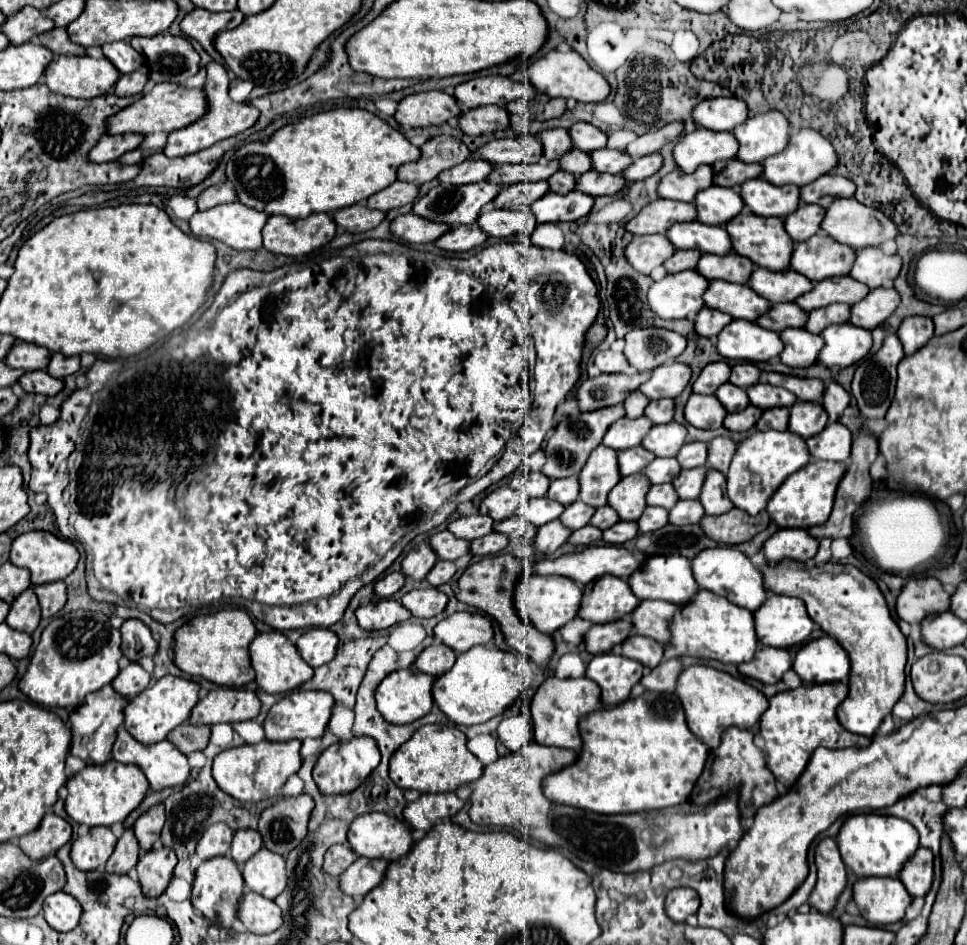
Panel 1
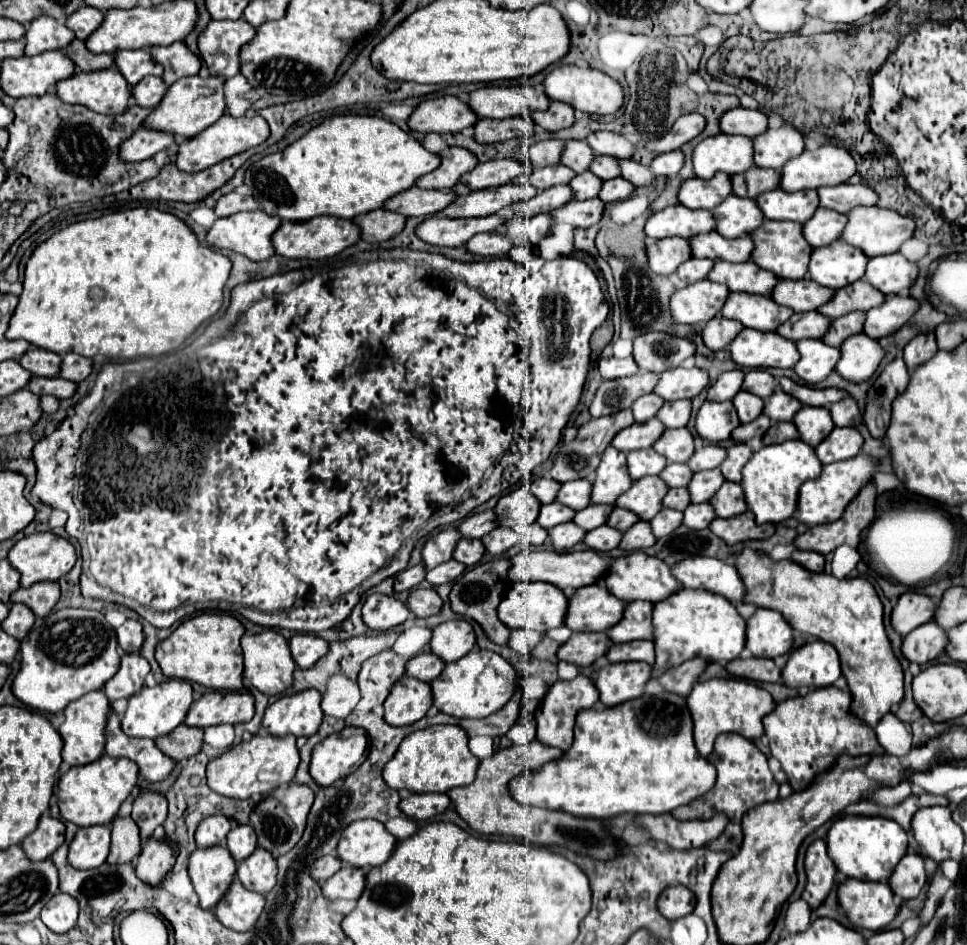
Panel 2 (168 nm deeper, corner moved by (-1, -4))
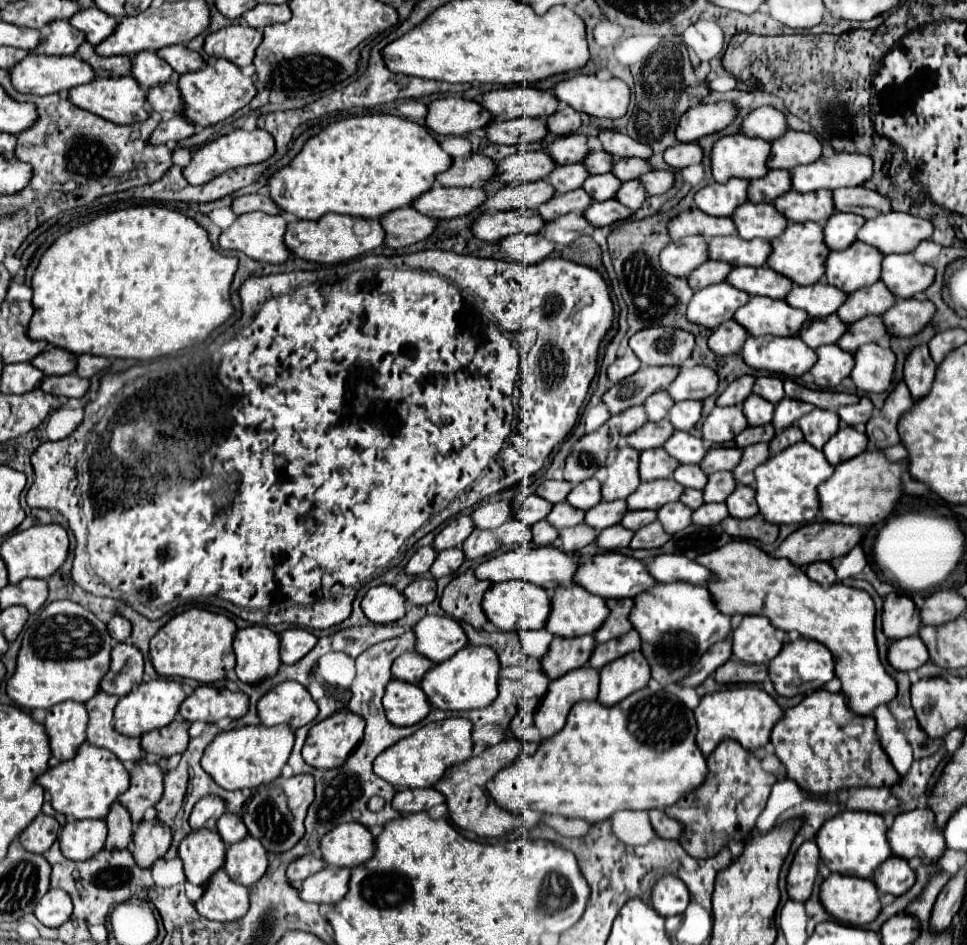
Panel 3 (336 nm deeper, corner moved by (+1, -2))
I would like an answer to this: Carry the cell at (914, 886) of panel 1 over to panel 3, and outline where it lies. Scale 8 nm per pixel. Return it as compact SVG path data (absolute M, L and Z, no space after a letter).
M889 856L883 864L879 864L879 868L875 868L875 886L879 892L901 896L913 884L915 884L915 872L909 868L907 860L899 856Z

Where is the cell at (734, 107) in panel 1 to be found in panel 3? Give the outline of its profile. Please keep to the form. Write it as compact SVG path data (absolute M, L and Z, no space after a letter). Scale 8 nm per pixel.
M761 106L743 120L743 134L751 138L763 138L767 142L781 138L787 130L789 126L785 114L771 106Z

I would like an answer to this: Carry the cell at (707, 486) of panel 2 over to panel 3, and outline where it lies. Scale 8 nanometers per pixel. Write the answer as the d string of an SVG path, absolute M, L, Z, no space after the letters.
M715 472L709 476L705 492L705 502L725 502L735 490L737 482L731 472Z

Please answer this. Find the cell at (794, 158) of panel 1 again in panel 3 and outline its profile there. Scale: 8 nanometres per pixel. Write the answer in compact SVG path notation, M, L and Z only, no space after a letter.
M837 152L833 156L821 156L813 164L795 168L791 174L791 182L793 182L793 190L797 190L797 192L815 192L821 188L837 190L837 188L845 188L845 186L863 186L865 182L871 180L871 176L873 176L873 158L871 156Z

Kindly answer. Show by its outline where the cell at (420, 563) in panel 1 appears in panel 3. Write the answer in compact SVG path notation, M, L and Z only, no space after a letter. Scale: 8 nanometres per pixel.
M459 514L457 520L449 520L449 524L445 524L443 530L435 536L433 548L437 548L437 552L441 552L447 548L461 546L467 540L467 536L473 532L473 528L475 528L475 524L473 524L471 516Z

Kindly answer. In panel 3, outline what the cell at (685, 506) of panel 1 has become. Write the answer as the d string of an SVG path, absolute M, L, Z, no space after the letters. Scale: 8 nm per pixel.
M723 502L721 504L703 504L701 508L697 508L693 512L693 524L715 526L721 520L725 520L727 516L729 516L729 512L727 512L727 506Z

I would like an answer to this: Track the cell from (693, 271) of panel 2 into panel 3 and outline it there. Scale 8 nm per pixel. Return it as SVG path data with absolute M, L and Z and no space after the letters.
M707 260L707 262L701 264L697 270L693 270L693 272L687 276L687 280L689 280L691 288L697 292L697 290L703 290L703 288L707 288L707 286L711 286L711 284L725 282L731 270L733 270L731 264Z

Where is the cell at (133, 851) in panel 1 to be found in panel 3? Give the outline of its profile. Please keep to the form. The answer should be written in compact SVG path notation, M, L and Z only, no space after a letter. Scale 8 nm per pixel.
M113 802L109 808L109 814L105 816L105 822L109 830L105 848L107 850L127 848L133 840L133 822L131 822L129 812L119 802Z

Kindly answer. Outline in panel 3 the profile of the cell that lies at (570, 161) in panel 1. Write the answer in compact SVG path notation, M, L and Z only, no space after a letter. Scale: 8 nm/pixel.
M621 158L615 162L615 168L613 168L613 174L619 176L619 180L627 182L627 180L633 180L633 178L639 178L647 172L651 172L651 164L649 160L643 160L643 158Z

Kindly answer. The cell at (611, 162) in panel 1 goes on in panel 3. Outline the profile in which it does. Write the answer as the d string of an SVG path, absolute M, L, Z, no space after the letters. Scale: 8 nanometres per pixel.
M653 170L647 172L647 176L641 176L641 182L647 188L649 196L659 196L665 194L675 184L675 176L669 170Z

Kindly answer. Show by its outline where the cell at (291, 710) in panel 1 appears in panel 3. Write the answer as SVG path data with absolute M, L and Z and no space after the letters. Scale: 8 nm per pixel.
M287 680L273 686L259 698L257 714L263 726L289 724L293 730L297 730L317 716L317 704L305 686Z

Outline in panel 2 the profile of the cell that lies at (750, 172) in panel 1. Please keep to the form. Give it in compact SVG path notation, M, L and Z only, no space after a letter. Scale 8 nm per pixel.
M753 166L743 176L747 182L747 198L757 198L757 194L761 194L761 190L779 188L777 186L777 170Z

